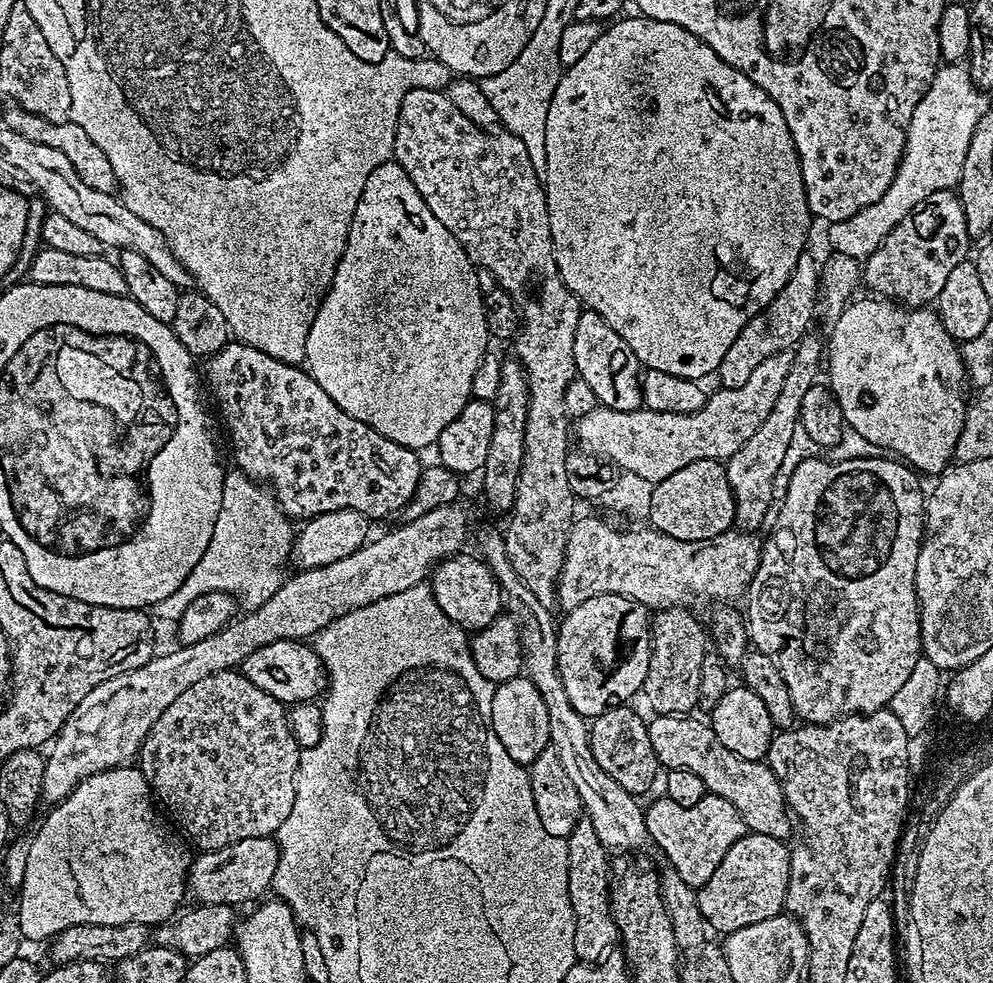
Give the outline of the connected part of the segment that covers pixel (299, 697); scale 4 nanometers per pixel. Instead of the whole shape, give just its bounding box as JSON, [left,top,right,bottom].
[239,640,328,706]

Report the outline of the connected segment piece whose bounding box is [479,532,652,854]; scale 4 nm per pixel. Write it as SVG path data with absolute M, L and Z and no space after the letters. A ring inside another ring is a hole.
M486 533L480 542L479 555L499 582L500 593L503 598L503 609L514 617L520 627L521 646L524 654L523 671L528 680L538 686L542 700L546 702L546 714L550 718L550 747L558 750L558 758L562 767L574 781L578 789L578 798L584 804L583 815L594 826L598 838L604 843L609 853L616 852L644 852L650 848L652 839L646 830L645 809L640 808L641 801L631 796L598 762L594 759L594 750L590 750L590 724L574 706L570 704L570 697L566 694L566 686L562 686L562 678L558 674L558 646L556 645L557 621L552 621L551 609L542 606L538 597L530 591L515 573L510 565L509 555L506 554L505 542L499 533Z

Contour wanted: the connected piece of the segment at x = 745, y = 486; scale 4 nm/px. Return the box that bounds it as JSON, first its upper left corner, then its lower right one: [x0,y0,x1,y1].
[726,334,826,530]

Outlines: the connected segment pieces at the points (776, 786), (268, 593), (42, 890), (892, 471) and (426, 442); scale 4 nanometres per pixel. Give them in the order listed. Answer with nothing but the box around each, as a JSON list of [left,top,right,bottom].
[[648,714,794,841],[155,470,293,622],[18,766,189,942],[746,454,926,724],[306,162,490,450]]

